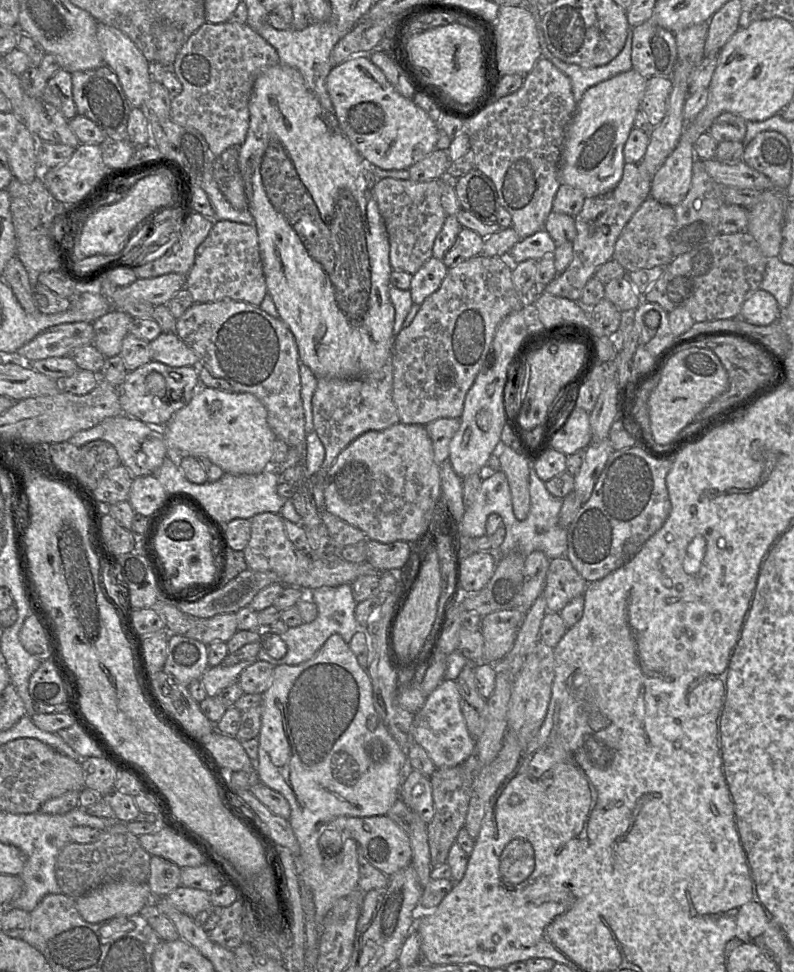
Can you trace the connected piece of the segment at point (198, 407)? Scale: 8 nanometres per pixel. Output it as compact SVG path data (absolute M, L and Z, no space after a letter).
M199 386L190 402L160 427L171 454L206 457L224 473L259 474L270 467L276 436L267 423L261 401L248 392L224 392Z

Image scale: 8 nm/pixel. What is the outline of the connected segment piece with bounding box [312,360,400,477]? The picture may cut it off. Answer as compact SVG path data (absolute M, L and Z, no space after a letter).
M392 360L382 369L365 378L357 379L318 379L312 396L313 429L325 449L325 457L315 477L325 477L338 455L358 436L367 431L379 431L400 422L393 400L393 366Z

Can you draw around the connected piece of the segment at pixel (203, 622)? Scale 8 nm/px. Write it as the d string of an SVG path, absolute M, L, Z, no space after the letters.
M235 613L218 614L211 618L196 618L195 625L184 635L206 645L213 641L227 642L237 631Z

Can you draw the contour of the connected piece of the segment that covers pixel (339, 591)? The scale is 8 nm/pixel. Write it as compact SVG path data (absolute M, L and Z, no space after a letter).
M350 584L334 587L322 586L306 592L307 596L317 605L318 615L316 619L310 623L302 623L296 627L288 627L284 633L279 634L287 647L284 657L280 659L273 658L266 652L263 645L263 647L260 646L257 655L258 660L269 662L273 666L282 664L299 665L311 659L331 635L339 634L343 640L349 644L353 635L360 629L355 617L357 602L353 597Z

